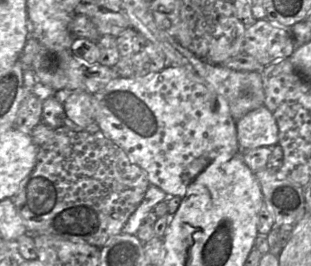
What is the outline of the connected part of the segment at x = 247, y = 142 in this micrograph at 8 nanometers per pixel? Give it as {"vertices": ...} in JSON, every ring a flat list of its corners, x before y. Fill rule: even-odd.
{"vertices":[[262,105,236,121,237,140,241,150,278,144,278,125,272,112]]}

